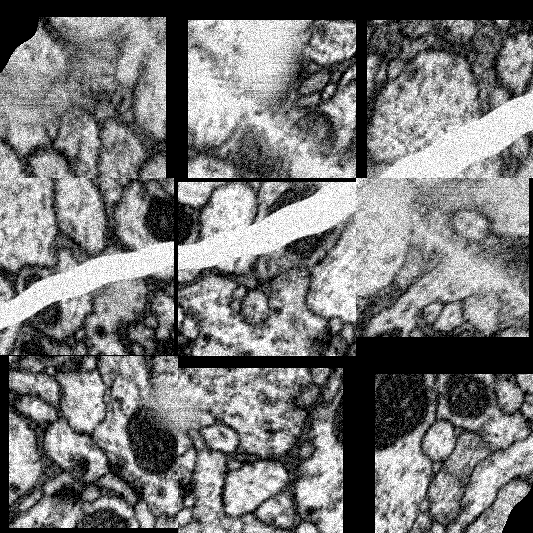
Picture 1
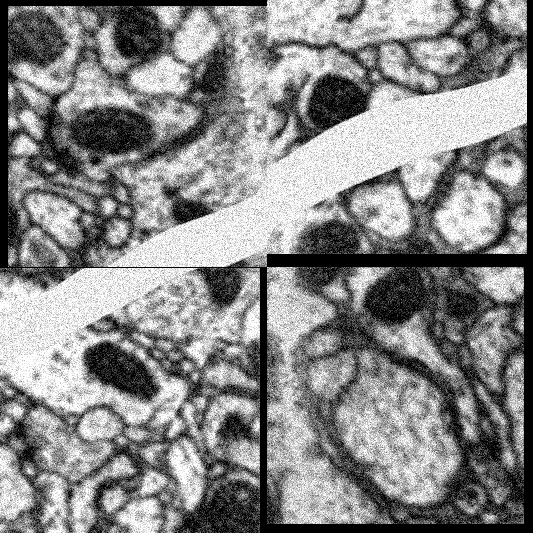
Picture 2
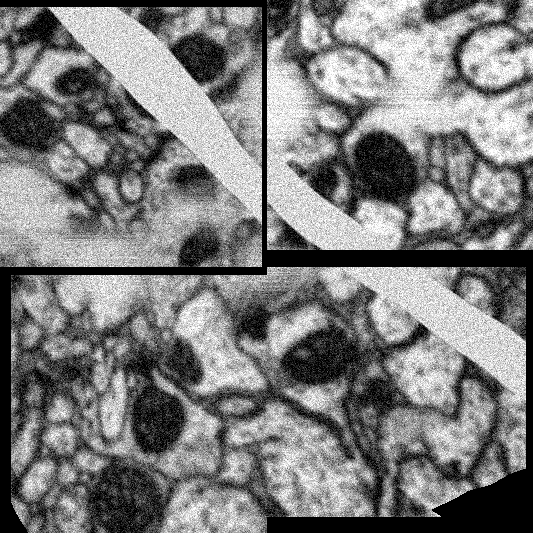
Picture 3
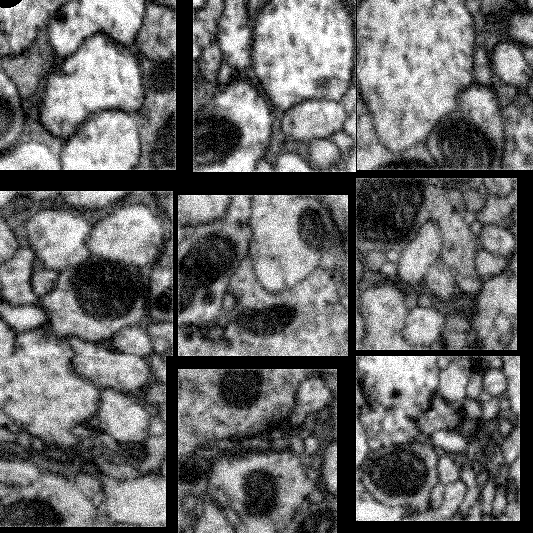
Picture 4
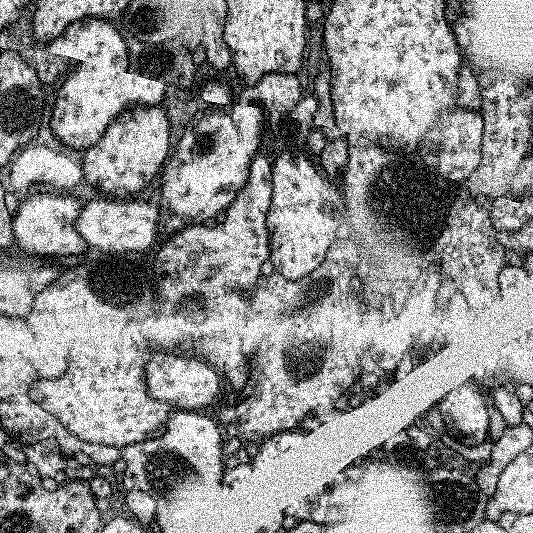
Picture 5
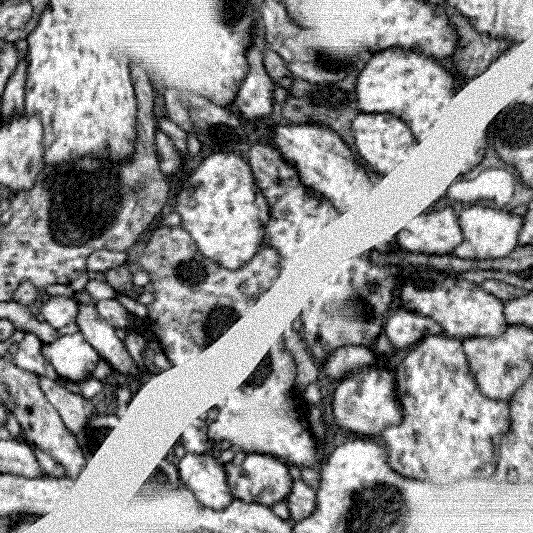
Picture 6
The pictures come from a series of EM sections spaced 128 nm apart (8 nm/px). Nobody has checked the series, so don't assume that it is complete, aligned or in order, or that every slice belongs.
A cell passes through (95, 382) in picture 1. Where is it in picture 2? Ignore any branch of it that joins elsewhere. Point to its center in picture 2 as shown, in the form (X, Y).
(161, 75)

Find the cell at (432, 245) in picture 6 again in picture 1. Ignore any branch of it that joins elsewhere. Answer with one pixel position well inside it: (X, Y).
(227, 218)

